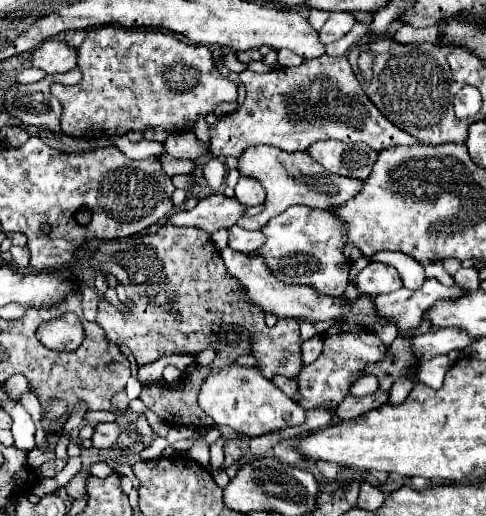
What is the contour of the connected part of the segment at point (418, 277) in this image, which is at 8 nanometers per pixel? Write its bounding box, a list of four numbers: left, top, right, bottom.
[371,251,425,289]

